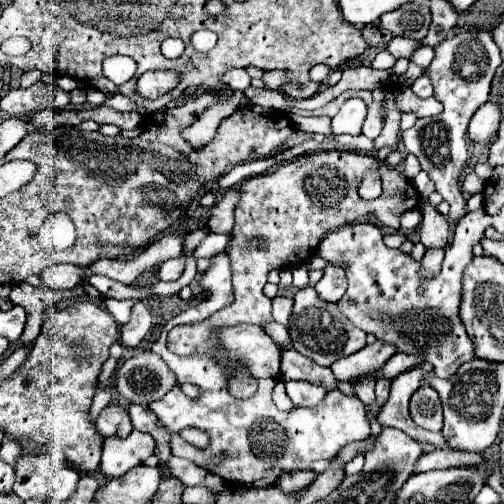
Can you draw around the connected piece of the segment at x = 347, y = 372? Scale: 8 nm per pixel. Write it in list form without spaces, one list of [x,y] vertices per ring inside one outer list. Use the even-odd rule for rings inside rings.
[[[375,341],[371,345],[365,345],[361,351],[357,351],[355,355],[349,355],[345,359],[339,359],[331,365],[333,375],[337,377],[337,381],[355,381],[361,379],[365,375],[371,375],[373,371],[377,371],[379,367],[385,365],[385,361],[395,353],[395,347]]]

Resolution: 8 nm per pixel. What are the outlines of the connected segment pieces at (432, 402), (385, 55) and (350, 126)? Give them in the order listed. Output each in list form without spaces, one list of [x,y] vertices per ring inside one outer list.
[[[423,385],[413,393],[409,413],[411,413],[411,419],[423,429],[441,431],[443,427],[441,401],[439,401],[437,391],[431,389],[429,385]]]
[[[383,49],[383,51],[379,51],[377,53],[377,57],[373,59],[373,63],[371,63],[371,67],[373,69],[391,69],[395,65],[395,57],[387,51],[387,49]]]
[[[349,99],[343,103],[343,107],[339,109],[339,113],[331,119],[331,129],[335,135],[361,135],[361,127],[365,121],[365,113],[367,113],[367,105],[361,99]]]

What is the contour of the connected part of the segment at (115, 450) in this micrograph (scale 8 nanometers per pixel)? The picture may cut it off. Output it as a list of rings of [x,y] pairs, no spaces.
[[[131,431],[129,437],[109,437],[103,443],[101,473],[107,479],[119,479],[135,465],[141,465],[155,453],[155,439],[149,433]]]

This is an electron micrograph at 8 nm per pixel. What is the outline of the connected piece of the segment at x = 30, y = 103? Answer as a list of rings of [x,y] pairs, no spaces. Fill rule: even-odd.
[[[37,81],[27,89],[11,89],[1,99],[1,109],[13,117],[27,117],[29,113],[41,111],[51,103],[53,103],[51,89],[43,81]]]

